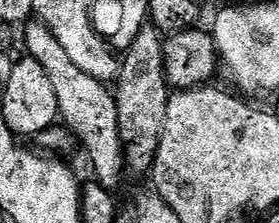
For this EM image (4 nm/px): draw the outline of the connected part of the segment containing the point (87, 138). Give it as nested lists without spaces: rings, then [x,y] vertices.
[[[29,22],[24,25],[25,48],[28,59],[39,62],[43,70],[47,70],[47,78],[51,78],[51,86],[55,89],[55,98],[59,102],[59,120],[68,128],[78,145],[85,147],[89,155],[89,164],[93,167],[96,183],[110,190],[117,190],[121,184],[121,175],[126,175],[125,151],[121,145],[119,130],[119,110],[117,97],[110,85],[104,80],[91,78],[91,74],[79,70],[75,62],[71,62],[67,50],[59,46],[59,38],[51,34],[51,30],[40,22]]]

